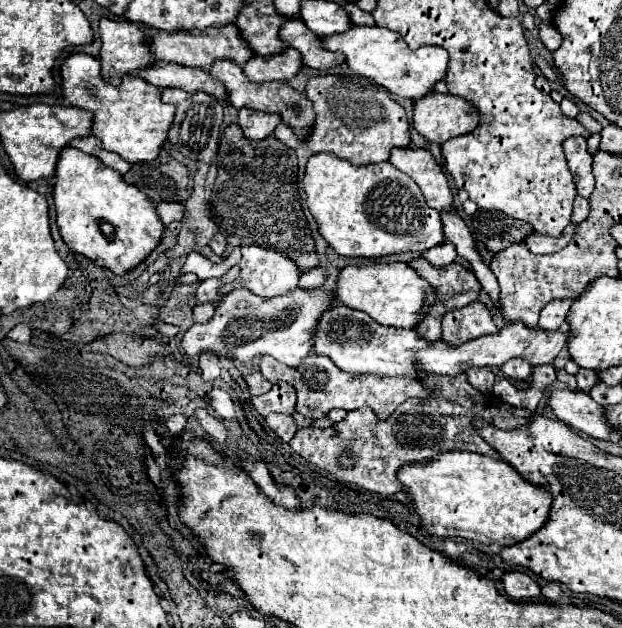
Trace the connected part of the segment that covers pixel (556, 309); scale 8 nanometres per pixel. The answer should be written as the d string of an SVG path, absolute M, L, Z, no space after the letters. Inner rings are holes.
M572 299L550 301L540 313L540 327L544 331L556 331L562 325L562 321L566 319L566 313L570 311L570 305L572 305Z

